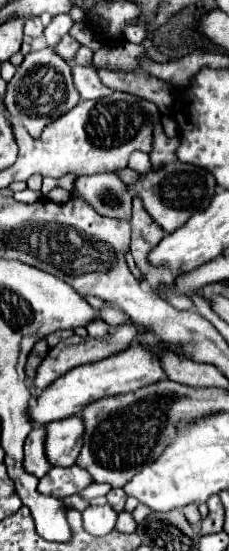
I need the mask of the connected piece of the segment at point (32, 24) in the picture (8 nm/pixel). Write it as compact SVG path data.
M33 16L33 18L27 18L25 20L25 34L31 36L31 38L37 38L43 34L43 24L41 24L41 18L39 16Z

